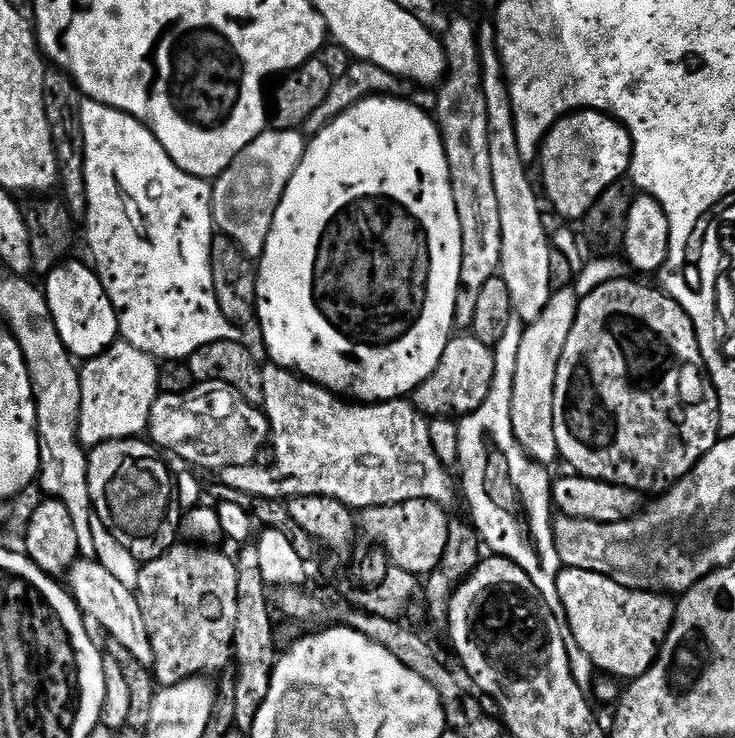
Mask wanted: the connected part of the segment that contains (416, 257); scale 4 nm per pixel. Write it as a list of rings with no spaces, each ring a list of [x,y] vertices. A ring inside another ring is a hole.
[[[371,96],[354,106],[350,110],[343,112],[330,126],[326,126],[317,136],[311,137],[307,141],[302,162],[298,162],[298,170],[294,170],[294,178],[290,178],[290,186],[286,186],[286,194],[282,194],[282,202],[274,214],[274,226],[270,226],[270,238],[266,238],[266,250],[258,261],[258,271],[256,274],[256,320],[260,324],[260,332],[264,335],[264,344],[268,347],[267,359],[280,368],[288,368],[298,376],[303,376],[306,380],[313,380],[316,384],[321,384],[329,392],[335,392],[341,398],[347,398],[352,402],[383,402],[386,400],[399,400],[411,397],[412,391],[430,374],[434,374],[434,366],[438,366],[438,361],[442,359],[442,350],[446,350],[449,340],[454,335],[456,328],[456,299],[458,298],[458,286],[460,285],[460,275],[462,274],[462,222],[458,222],[458,206],[454,202],[454,190],[450,182],[450,170],[446,162],[446,150],[440,137],[440,127],[436,125],[435,119],[428,116],[419,108],[412,104],[411,99],[397,98],[395,96]]]

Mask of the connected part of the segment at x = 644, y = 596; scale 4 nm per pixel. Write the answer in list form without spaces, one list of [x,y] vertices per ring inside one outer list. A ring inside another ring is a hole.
[[[561,567],[558,598],[562,598],[567,631],[588,655],[593,669],[624,682],[650,670],[676,617],[677,601],[671,595],[627,588],[590,570]]]

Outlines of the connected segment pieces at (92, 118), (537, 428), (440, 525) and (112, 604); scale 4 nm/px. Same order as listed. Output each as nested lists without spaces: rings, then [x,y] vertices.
[[[87,98],[80,101],[80,129],[84,135],[84,177],[86,178],[86,198],[88,209],[82,218],[82,224],[88,231],[88,248],[92,251],[91,263],[100,277],[102,286],[110,298],[110,302],[116,311],[116,317],[120,323],[120,336],[123,343],[130,346],[138,346],[146,354],[155,356],[160,362],[184,362],[202,346],[219,340],[240,340],[241,329],[231,324],[222,314],[218,306],[218,298],[214,290],[214,274],[212,273],[212,237],[214,225],[212,223],[212,186],[209,181],[198,178],[194,174],[186,174],[186,170],[179,168],[162,150],[162,142],[154,138],[154,134],[142,122],[138,122],[130,114],[126,114],[117,108],[106,106],[97,100]]]
[[[575,287],[555,289],[550,302],[546,302],[546,310],[538,314],[534,323],[525,327],[522,342],[518,345],[514,403],[510,406],[514,436],[529,458],[545,466],[557,463],[560,454],[558,438],[554,438],[554,378],[558,378],[558,362],[562,362],[562,350],[566,350],[566,338],[570,338],[580,302],[581,297],[577,296]]]
[[[407,500],[401,504],[363,509],[358,516],[358,528],[373,540],[373,545],[384,550],[395,567],[424,578],[438,566],[446,550],[446,538],[450,534],[448,511],[445,505],[433,500]]]
[[[80,558],[68,569],[66,573],[66,587],[76,600],[76,605],[80,607],[85,617],[97,620],[108,636],[118,638],[138,662],[152,666],[154,660],[154,650],[151,649],[150,634],[147,633],[145,619],[139,609],[136,600],[136,593],[131,588],[122,586],[122,582],[117,582],[106,566],[102,566],[95,558]]]

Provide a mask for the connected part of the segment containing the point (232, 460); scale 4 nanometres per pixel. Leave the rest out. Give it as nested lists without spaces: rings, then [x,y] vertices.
[[[202,380],[183,396],[169,392],[157,396],[150,410],[147,435],[157,449],[173,452],[193,469],[237,468],[253,463],[258,450],[269,443],[270,420],[268,424],[260,411],[226,382]]]

